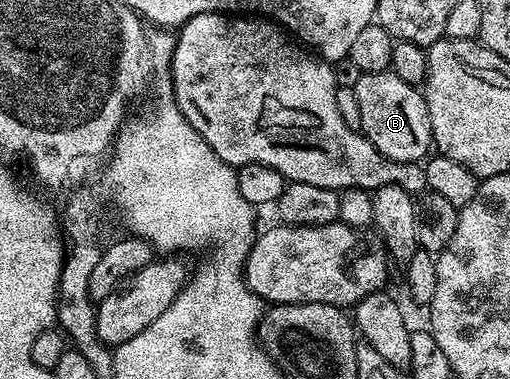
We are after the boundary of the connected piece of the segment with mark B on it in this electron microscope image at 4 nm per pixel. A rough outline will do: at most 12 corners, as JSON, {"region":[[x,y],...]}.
{"region":[[364,73],[361,133],[384,157],[422,163],[427,99],[395,73]]}

